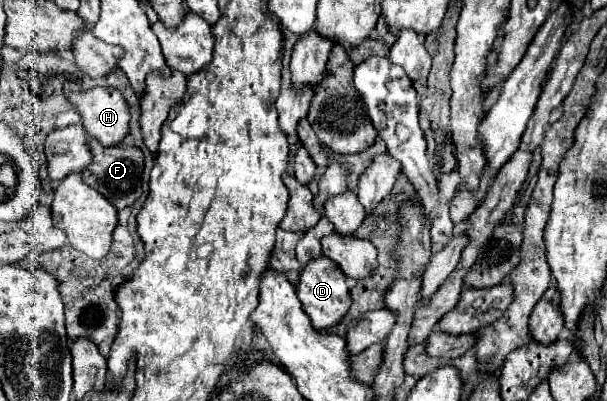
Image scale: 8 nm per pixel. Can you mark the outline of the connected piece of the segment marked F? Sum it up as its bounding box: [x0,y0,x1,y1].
[81,138,143,210]

